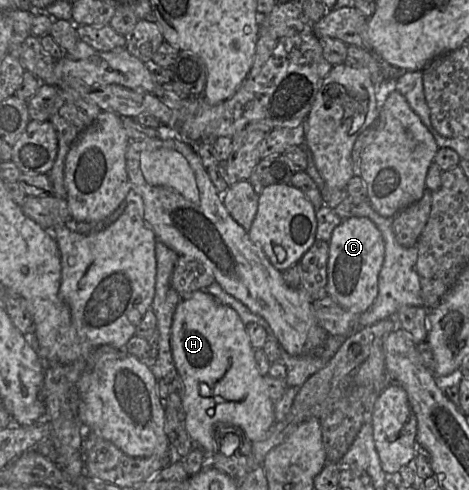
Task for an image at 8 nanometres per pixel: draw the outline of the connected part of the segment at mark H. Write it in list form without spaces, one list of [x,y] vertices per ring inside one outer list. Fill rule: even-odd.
[[[205,290],[193,292],[188,298],[180,300],[173,315],[171,328],[171,349],[178,375],[183,381],[181,411],[186,431],[195,444],[205,454],[219,451],[219,437],[226,431],[235,432],[251,442],[266,438],[275,424],[274,402],[265,392],[263,377],[257,369],[254,351],[246,327],[238,314],[229,306],[221,303]],[[201,383],[207,383],[212,396],[203,397],[199,393]]]

